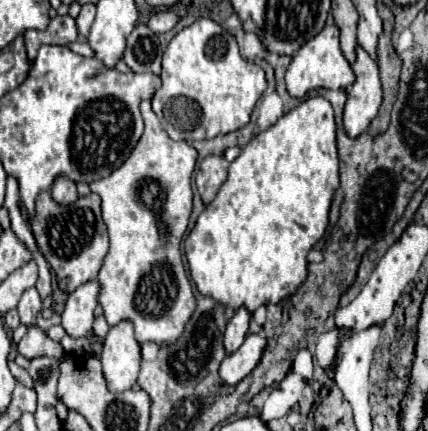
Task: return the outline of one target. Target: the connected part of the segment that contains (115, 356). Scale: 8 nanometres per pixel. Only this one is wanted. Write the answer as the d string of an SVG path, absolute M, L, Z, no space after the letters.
M124 320L116 328L110 328L104 350L102 350L102 370L112 392L130 390L136 384L140 372L140 344L136 344L134 328Z

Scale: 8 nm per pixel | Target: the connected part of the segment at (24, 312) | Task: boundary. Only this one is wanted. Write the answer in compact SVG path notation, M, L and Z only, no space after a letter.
M30 288L28 292L24 292L24 296L20 298L20 304L18 304L20 324L24 324L28 328L34 326L40 310L42 310L42 298L38 296L38 290L36 288Z

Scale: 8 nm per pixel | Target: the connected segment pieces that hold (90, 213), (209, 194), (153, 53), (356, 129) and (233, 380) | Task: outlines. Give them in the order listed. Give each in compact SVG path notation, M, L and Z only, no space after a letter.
M40 192L36 198L36 212L30 216L20 202L20 212L30 224L38 250L44 254L50 270L56 274L58 288L72 294L78 286L96 278L104 256L108 254L108 232L100 216L100 196L80 196L74 204L56 204L50 192Z
M206 156L200 164L200 172L206 180L204 192L200 192L200 196L204 204L210 204L228 176L228 162L224 156Z
M136 24L132 34L128 36L128 50L124 54L124 62L134 72L160 74L160 60L162 46L158 36L146 24Z
M358 46L356 48L356 64L354 84L348 88L348 100L344 106L344 128L350 138L360 136L378 114L382 102L382 88L376 62Z
M248 334L244 344L236 352L226 354L226 358L222 360L220 378L226 384L238 384L244 376L248 376L256 368L264 348L266 348L266 338L262 334Z

